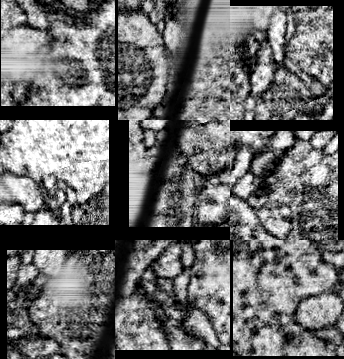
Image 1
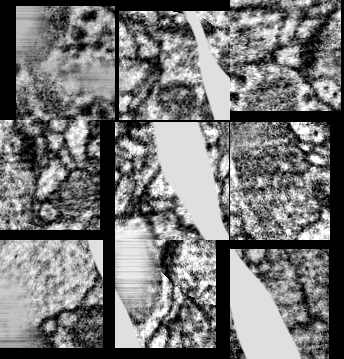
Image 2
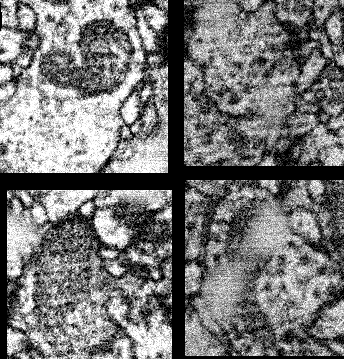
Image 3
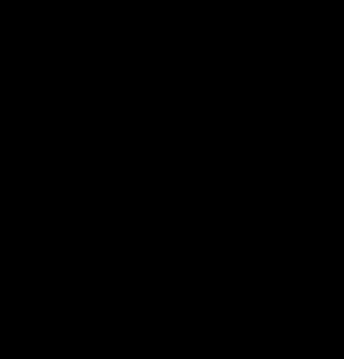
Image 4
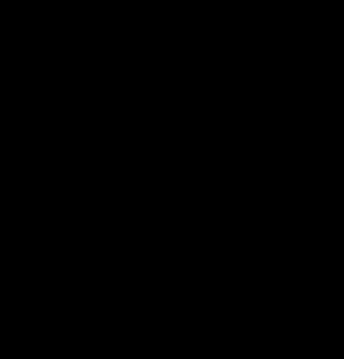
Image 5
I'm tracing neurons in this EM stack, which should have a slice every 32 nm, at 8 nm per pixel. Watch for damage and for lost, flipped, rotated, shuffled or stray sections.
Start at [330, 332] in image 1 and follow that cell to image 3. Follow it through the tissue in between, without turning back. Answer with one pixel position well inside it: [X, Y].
[340, 348]

